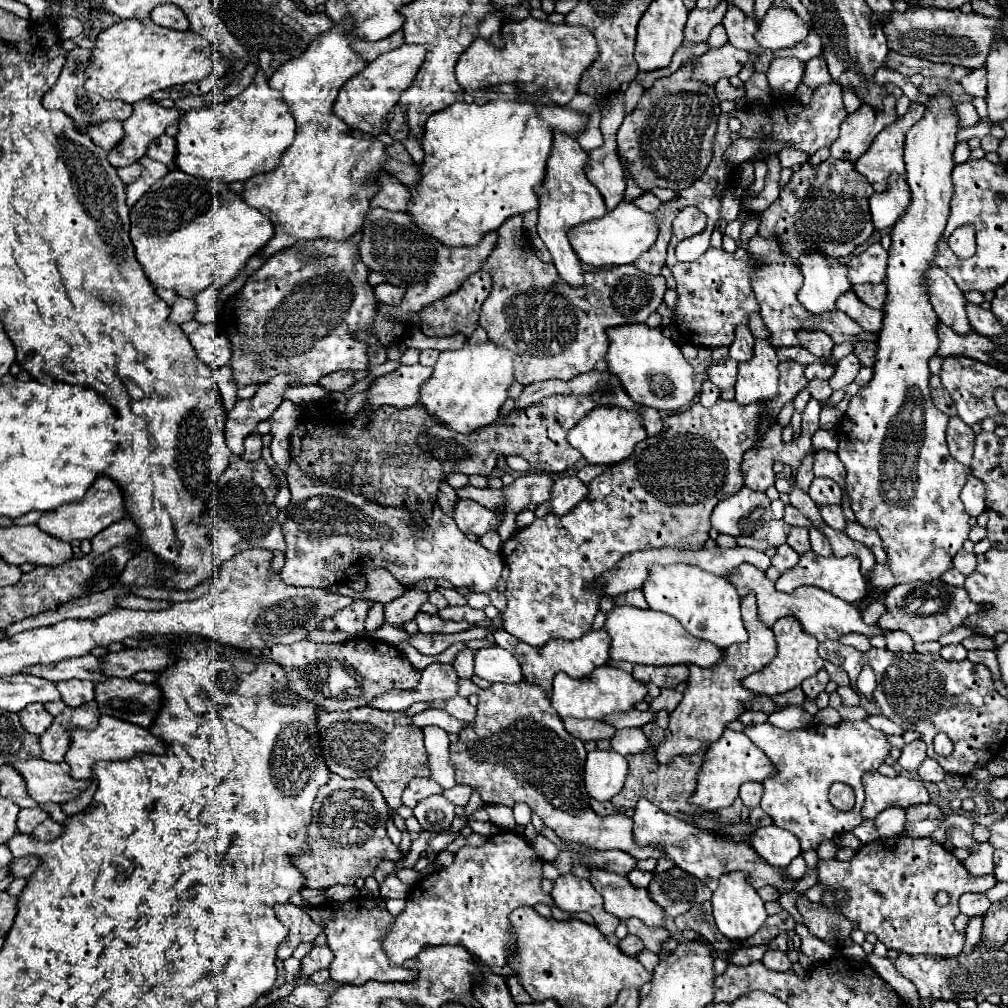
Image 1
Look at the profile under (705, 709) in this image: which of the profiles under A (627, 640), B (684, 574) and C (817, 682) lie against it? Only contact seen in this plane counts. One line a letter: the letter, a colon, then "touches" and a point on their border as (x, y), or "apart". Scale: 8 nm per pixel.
A: touches (707, 667)
B: touches (743, 625)
C: apart

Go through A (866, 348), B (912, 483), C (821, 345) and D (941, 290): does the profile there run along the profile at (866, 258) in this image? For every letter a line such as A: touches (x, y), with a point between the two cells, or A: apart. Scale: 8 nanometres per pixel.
A: apart
B: touches (886, 267)
C: apart
D: apart

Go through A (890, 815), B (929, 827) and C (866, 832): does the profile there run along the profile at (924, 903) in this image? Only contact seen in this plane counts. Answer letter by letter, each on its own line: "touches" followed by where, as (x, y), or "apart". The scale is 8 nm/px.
A: touches (891, 836)
B: touches (915, 837)
C: touches (871, 841)

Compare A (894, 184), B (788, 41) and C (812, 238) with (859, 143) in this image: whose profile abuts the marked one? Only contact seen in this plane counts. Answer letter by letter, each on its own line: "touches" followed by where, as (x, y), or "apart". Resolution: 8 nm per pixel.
A: apart
B: apart
C: touches (842, 159)

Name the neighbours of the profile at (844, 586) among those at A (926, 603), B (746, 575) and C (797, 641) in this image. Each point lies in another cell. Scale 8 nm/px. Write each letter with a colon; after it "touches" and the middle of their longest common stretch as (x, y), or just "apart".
A: apart
B: touches (815, 587)
C: apart

